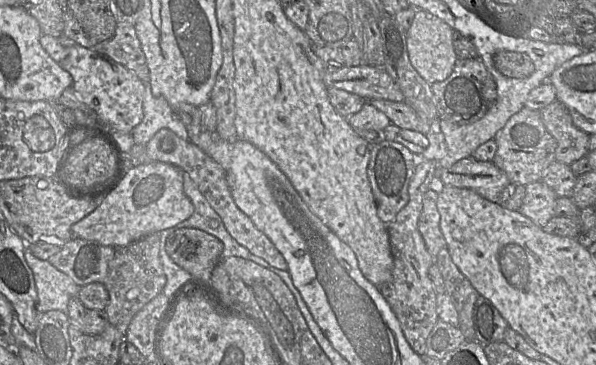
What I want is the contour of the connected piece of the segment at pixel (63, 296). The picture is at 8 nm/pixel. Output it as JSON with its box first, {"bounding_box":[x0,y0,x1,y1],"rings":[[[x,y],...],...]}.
{"bounding_box":[24,248,82,314],"rings":[[[27,248],[25,249],[24,256],[28,266],[33,273],[35,281],[37,290],[37,310],[41,314],[51,310],[59,310],[67,314],[69,300],[72,297],[78,296],[78,292],[82,286],[76,285],[69,276],[56,269],[49,263],[49,261],[40,260],[35,257]]]}

